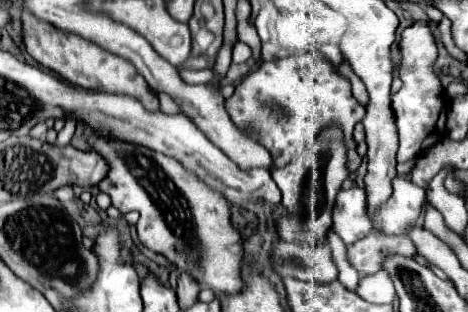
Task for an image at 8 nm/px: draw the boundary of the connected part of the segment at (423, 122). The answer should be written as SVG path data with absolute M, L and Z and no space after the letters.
M427 23L409 25L403 31L399 47L403 55L401 65L399 65L399 77L403 79L403 87L399 93L391 97L391 105L393 105L397 135L399 135L396 160L402 163L406 162L406 159L415 157L417 153L423 153L425 149L433 147L439 141L439 135L445 133L447 105L445 105L445 99L441 97L443 87L439 81L439 75L433 71L433 63L437 59L437 45Z

